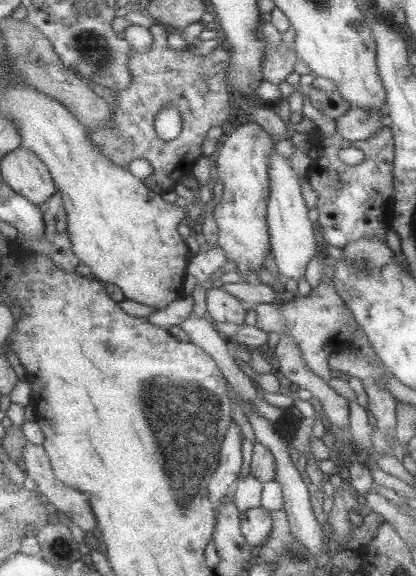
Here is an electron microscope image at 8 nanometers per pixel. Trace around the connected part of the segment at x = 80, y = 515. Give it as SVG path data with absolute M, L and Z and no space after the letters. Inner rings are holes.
M28 442L26 447L24 447L23 459L26 469L25 475L34 481L38 494L44 500L50 501L84 532L92 532L94 529L98 529L99 523L90 496L66 486L64 482L58 479L57 475L54 474L53 463L43 445L34 445L34 443Z

